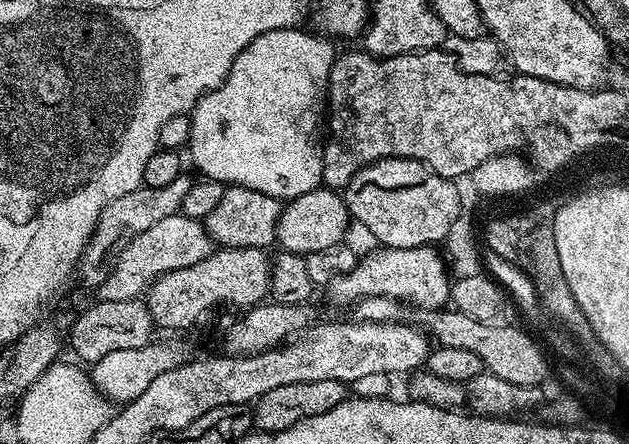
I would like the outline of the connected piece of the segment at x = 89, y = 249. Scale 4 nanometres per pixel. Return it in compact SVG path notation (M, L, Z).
M184 174L173 178L169 186L157 186L156 188L141 186L129 194L121 194L121 198L113 198L113 202L109 202L109 206L101 210L97 218L97 226L89 242L83 247L83 257L79 260L77 269L78 279L83 279L91 290L98 290L105 282L105 278L109 278L119 253L134 236L149 230L149 226L155 225L156 222L161 222L161 218L169 218L182 209L185 194L189 194L193 183L192 177L189 178L189 176Z

